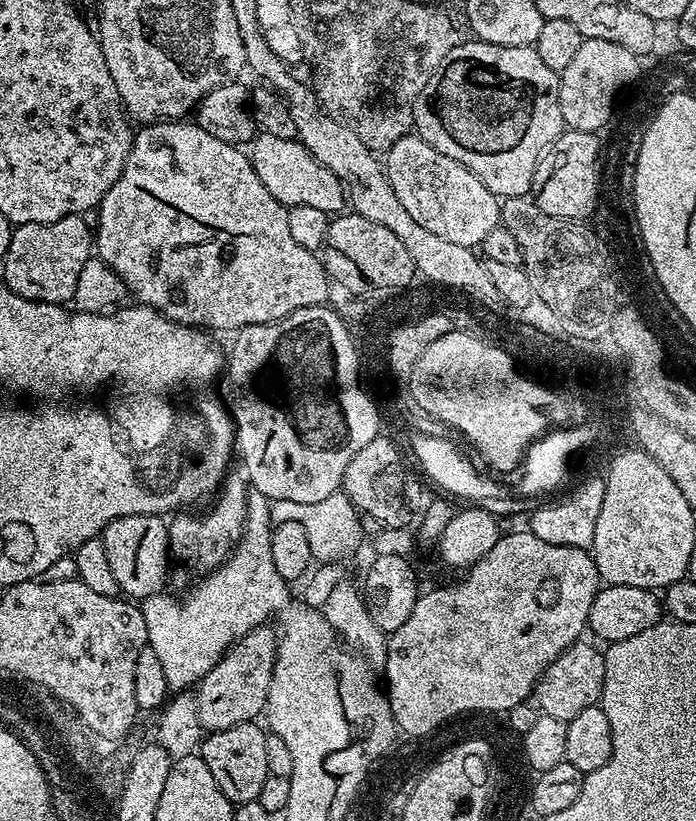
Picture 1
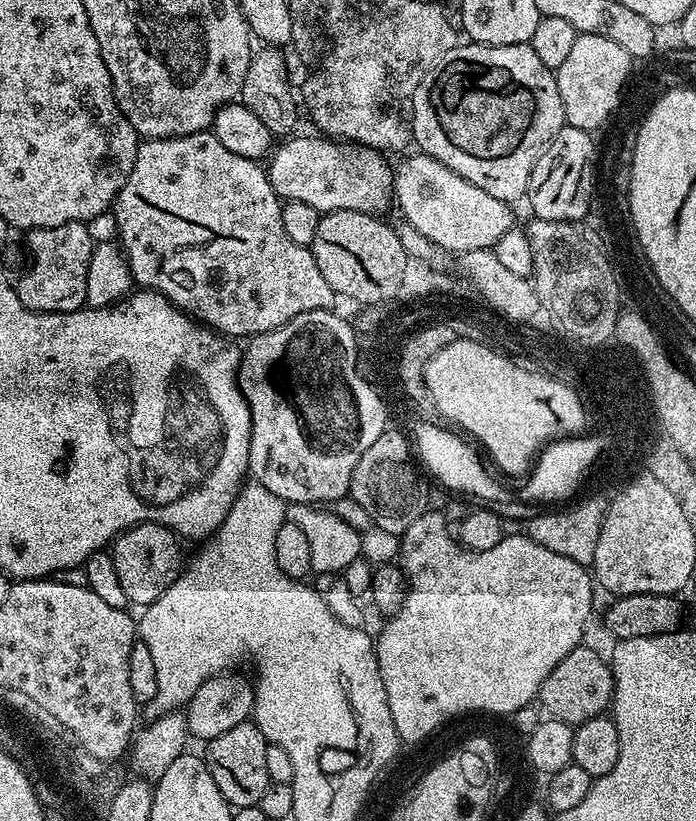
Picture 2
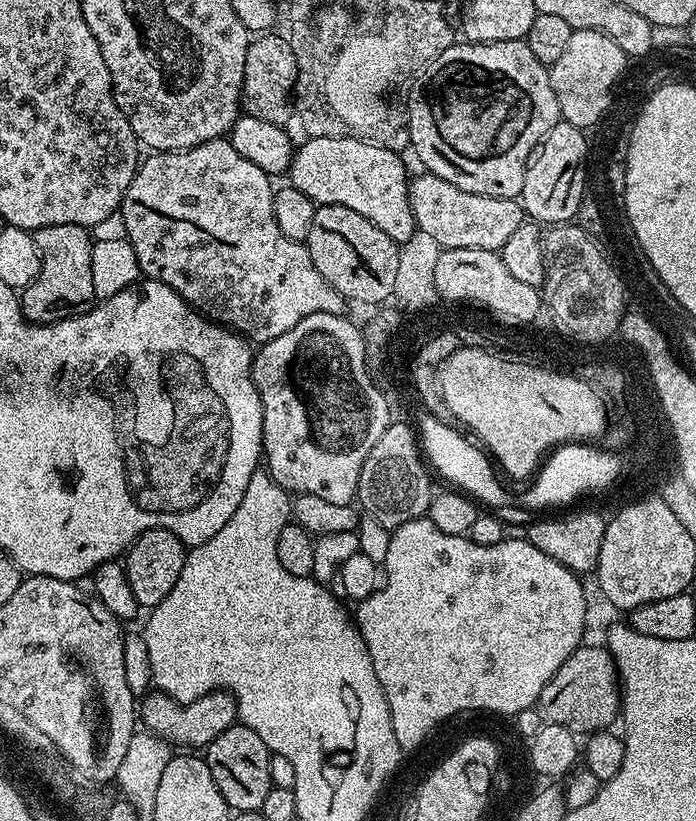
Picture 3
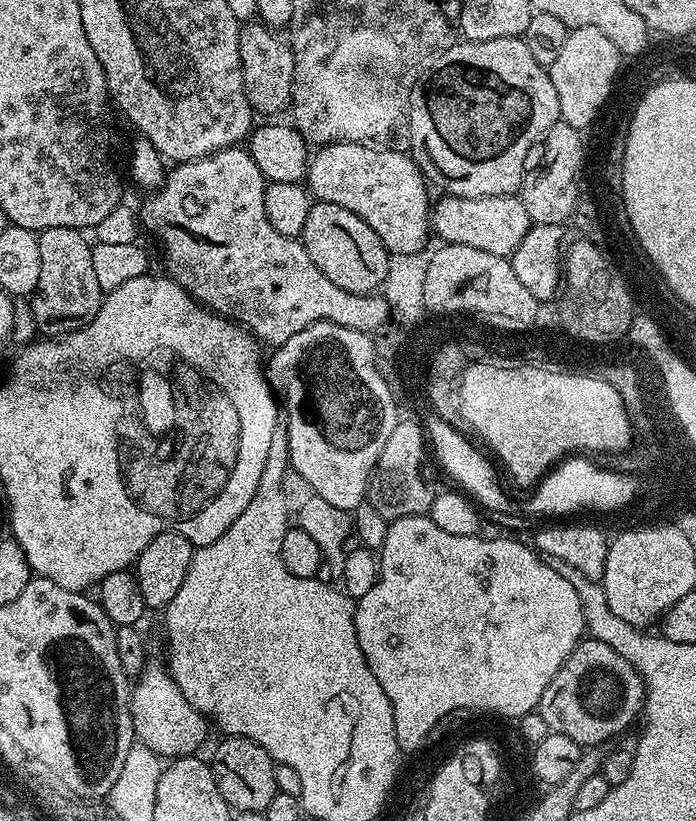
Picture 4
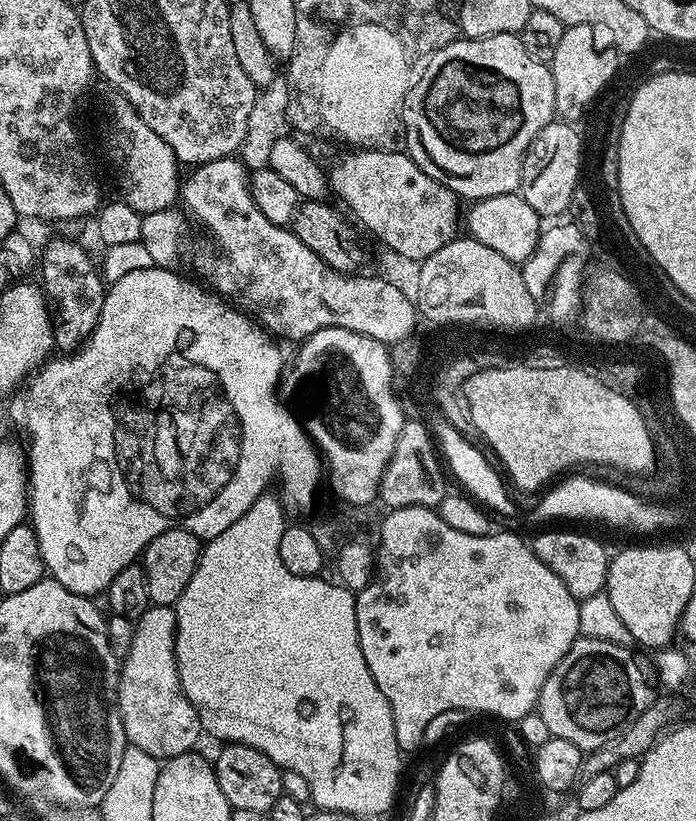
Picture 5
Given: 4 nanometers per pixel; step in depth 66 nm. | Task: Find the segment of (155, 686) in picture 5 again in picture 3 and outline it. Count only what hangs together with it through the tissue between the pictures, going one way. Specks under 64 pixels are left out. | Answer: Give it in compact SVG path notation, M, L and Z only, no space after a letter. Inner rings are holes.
M156 690L143 697L138 708L138 716L143 727L154 736L160 736L165 742L179 746L189 744L189 749L204 750L222 730L237 723L236 700L226 691L211 692L210 695L195 700L189 704L178 706L175 700L165 696L163 692ZM153 695L153 696L152 696ZM200 748L200 749L196 749Z

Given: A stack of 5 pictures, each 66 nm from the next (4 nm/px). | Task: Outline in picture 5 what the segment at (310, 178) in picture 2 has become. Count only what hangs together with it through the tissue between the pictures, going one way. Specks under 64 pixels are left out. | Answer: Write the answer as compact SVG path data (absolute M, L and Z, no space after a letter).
M348 151L350 152L345 154L344 160L338 161L333 166L332 172L330 168L327 173L328 187L331 195L333 197L336 195L341 200L339 203L355 217L361 229L369 228L390 251L397 252L402 259L413 260L413 262L430 258L430 254L434 254L434 250L442 250L442 246L446 246L452 240L457 239L456 223L459 220L461 223L462 220L462 208L460 212L461 197L455 196L450 189L442 186L442 182L430 178L430 174L423 172L408 157L407 151Z

